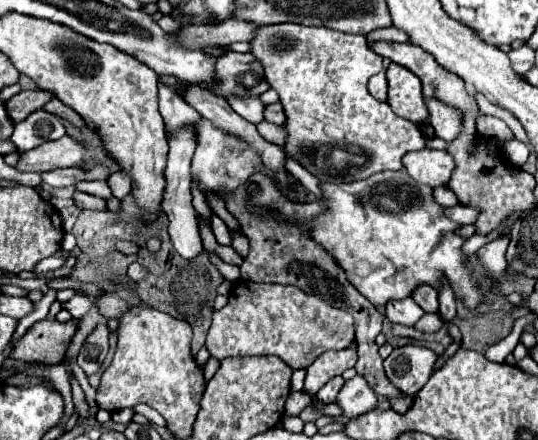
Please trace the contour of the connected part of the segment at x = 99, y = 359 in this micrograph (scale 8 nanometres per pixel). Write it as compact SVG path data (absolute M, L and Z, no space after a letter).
M97 326L85 340L77 364L85 370L87 376L91 376L101 370L101 364L105 362L107 354L109 354L109 330L107 326Z

